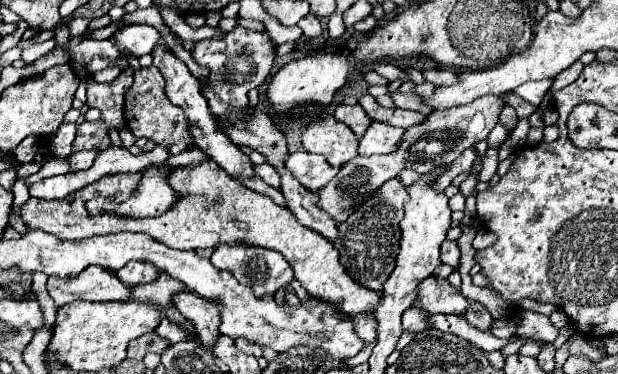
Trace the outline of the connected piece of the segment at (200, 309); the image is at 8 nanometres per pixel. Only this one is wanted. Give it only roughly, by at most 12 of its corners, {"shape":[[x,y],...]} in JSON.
{"shape":[[187,291],[175,307],[205,349],[219,339],[219,309]]}

